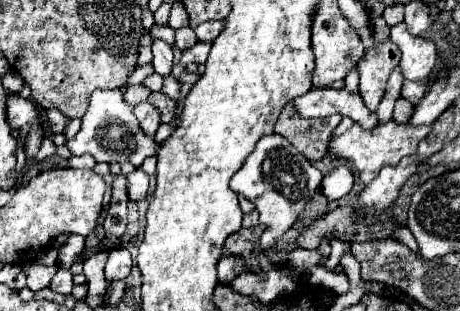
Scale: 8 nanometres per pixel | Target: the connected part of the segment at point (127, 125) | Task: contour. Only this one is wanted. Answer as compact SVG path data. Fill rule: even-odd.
M120 88L116 90L94 90L94 96L90 100L90 106L86 114L82 116L82 128L80 132L72 138L72 148L68 150L74 156L82 154L92 154L96 162L132 162L134 166L142 166L142 162L148 156L158 156L160 142L154 136L146 136L132 112L134 108L124 102L124 92Z

